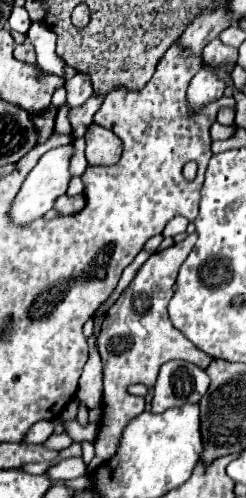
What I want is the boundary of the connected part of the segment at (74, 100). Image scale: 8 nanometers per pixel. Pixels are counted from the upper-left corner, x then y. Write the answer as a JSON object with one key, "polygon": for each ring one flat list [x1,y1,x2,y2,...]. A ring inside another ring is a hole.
{"polygon":[[78,72,74,78,66,82,66,92,68,92,68,104,72,108,78,108,92,96,94,90,92,90,92,82,88,80,88,76]]}

